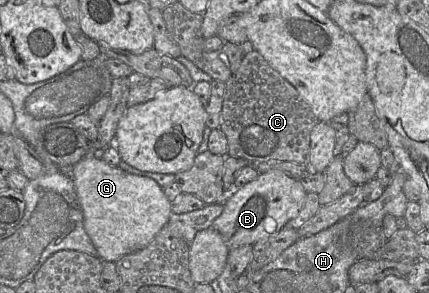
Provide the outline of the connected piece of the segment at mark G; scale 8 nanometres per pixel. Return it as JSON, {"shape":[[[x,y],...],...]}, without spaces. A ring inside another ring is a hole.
{"shape":[[[83,158],[71,167],[71,177],[83,213],[84,229],[102,261],[115,262],[145,247],[171,215],[171,202],[153,179],[110,166],[99,158]]]}

